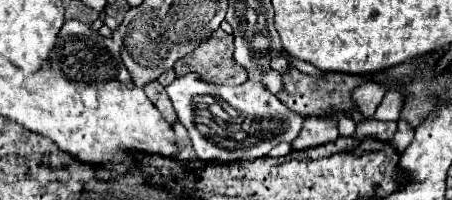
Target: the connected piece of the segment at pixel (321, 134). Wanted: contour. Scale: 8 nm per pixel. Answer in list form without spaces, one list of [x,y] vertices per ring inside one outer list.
[[[308,117],[302,125],[302,133],[290,143],[292,149],[306,149],[306,147],[318,147],[324,143],[330,143],[338,137],[336,121],[332,119],[318,119],[318,117]]]

